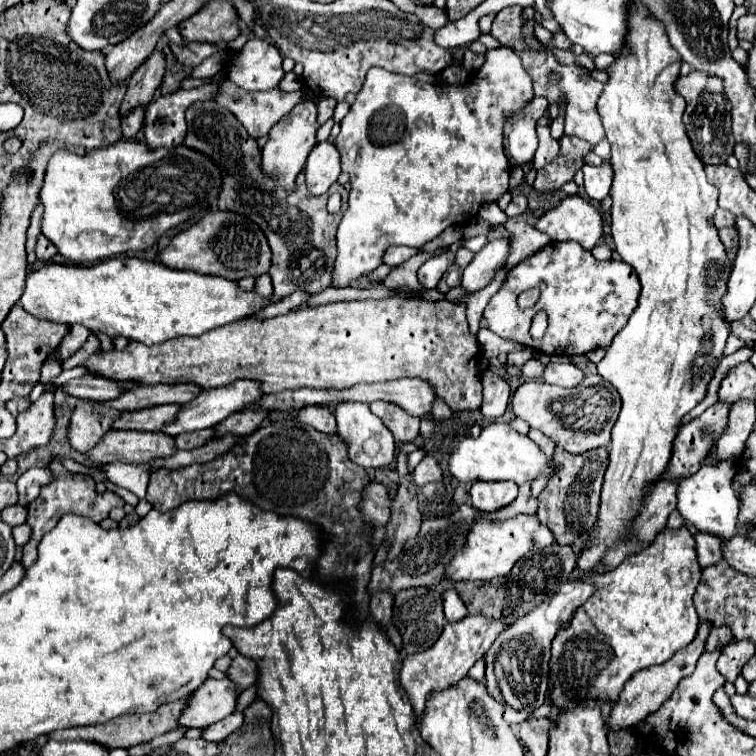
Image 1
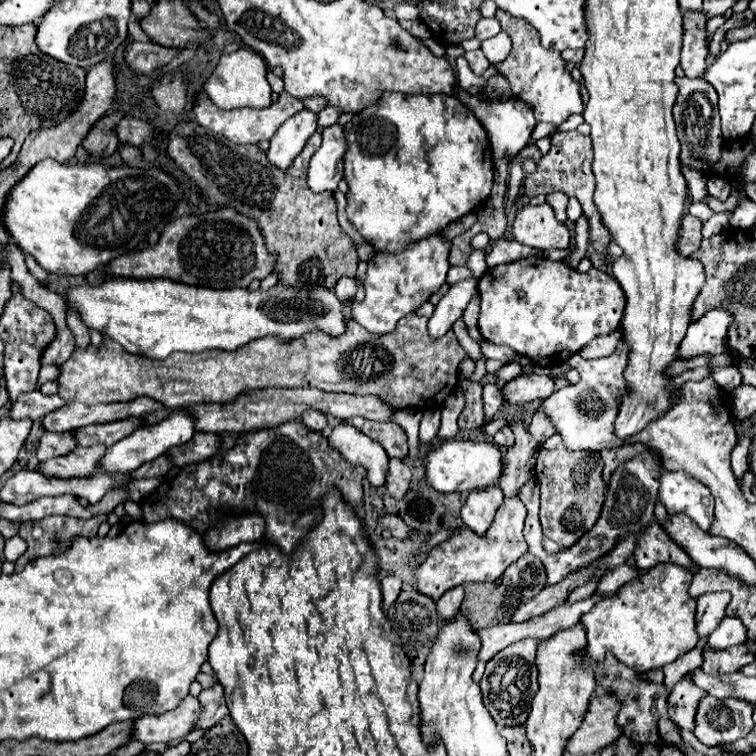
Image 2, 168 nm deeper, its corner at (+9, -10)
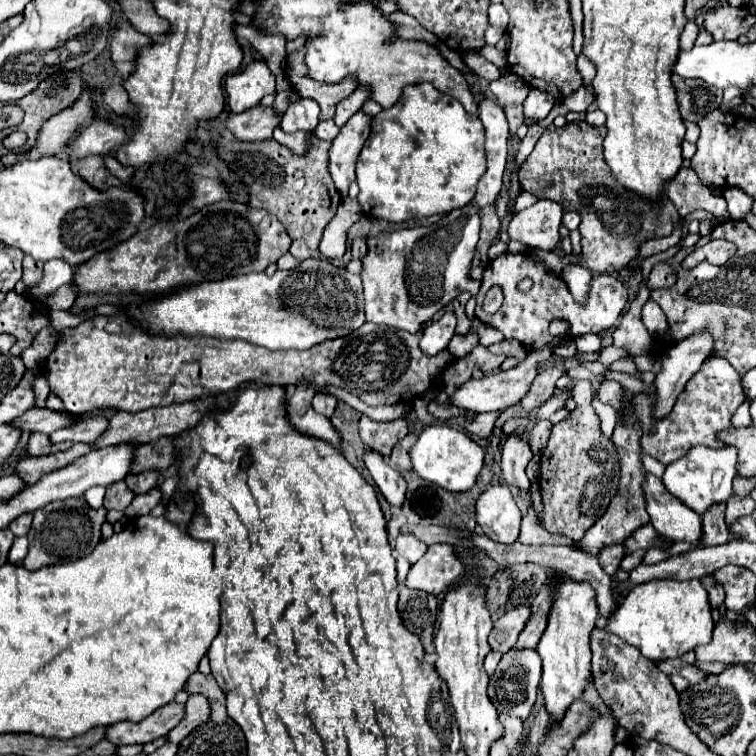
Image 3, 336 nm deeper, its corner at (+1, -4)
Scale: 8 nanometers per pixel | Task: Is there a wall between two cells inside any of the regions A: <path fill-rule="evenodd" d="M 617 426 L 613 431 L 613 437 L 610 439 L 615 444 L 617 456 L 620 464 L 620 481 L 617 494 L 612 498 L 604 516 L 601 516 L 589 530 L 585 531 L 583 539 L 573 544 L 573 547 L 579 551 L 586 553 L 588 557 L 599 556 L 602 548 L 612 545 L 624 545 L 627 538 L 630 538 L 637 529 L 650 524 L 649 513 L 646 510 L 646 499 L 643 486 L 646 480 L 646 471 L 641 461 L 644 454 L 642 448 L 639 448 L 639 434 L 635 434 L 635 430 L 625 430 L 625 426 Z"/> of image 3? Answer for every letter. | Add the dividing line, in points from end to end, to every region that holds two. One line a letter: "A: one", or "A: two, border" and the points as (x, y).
A: one

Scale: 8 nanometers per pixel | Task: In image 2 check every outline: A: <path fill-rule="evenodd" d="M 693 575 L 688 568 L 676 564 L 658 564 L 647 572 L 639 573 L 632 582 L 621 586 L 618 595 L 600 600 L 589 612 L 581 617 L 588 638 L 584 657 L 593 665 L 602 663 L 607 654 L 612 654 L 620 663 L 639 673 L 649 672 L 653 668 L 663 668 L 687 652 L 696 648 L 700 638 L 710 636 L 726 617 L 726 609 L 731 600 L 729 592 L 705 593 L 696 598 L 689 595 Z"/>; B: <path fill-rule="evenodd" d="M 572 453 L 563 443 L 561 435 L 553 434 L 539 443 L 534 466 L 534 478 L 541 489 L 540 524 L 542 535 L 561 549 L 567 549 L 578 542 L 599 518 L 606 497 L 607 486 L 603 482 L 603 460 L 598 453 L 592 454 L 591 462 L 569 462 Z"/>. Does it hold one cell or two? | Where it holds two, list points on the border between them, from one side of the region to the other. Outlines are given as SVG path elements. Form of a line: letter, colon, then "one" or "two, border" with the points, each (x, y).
A: two, border (696, 599), (695, 630), (700, 637)
B: one

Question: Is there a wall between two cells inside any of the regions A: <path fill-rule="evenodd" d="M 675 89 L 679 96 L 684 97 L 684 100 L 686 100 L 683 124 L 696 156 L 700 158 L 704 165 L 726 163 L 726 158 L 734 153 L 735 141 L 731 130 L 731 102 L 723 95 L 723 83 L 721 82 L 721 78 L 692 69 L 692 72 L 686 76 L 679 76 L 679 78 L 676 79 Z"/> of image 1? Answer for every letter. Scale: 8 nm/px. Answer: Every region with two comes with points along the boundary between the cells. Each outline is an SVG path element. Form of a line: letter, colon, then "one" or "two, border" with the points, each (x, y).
A: one

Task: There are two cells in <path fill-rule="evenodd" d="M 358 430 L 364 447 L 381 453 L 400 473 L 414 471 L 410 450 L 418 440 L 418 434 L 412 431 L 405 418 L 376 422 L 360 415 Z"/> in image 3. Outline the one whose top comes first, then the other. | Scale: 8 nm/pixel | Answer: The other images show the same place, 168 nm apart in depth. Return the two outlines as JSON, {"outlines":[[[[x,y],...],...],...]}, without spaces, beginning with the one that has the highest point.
{"outlines":[[[[360,415],[358,430],[364,447],[372,448],[386,458],[394,450],[395,445],[412,432],[405,418],[376,422],[365,415]]],[[[415,431],[407,434],[403,440],[399,441],[391,454],[387,457],[388,462],[392,467],[400,473],[413,472],[414,468],[411,461],[410,450],[418,440],[418,434]]]]}

